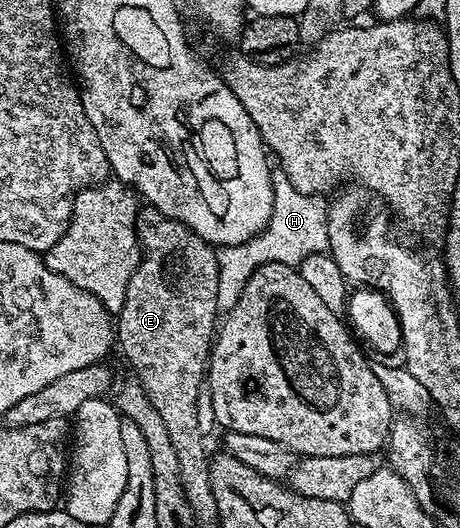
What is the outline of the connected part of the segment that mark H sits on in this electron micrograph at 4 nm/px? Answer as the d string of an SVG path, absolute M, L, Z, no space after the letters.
M275 170L272 174L274 205L271 219L258 235L242 245L222 246L216 250L219 271L218 309L226 313L237 303L237 297L244 288L245 281L262 264L286 264L299 266L307 256L325 254L329 245L328 206L321 195L304 194L291 185L284 171Z

